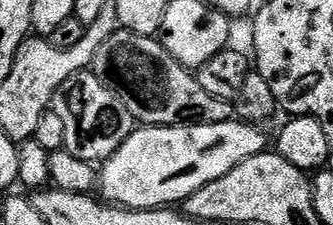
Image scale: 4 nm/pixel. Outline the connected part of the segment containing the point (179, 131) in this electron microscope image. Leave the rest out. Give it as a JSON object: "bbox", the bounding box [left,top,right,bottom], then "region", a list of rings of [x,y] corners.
{"bbox":[100,119,267,209],"region":[[[231,119],[224,123],[211,125],[156,125],[138,127],[128,139],[108,158],[100,169],[100,194],[103,202],[117,205],[123,209],[161,209],[174,207],[186,202],[193,193],[200,191],[208,183],[228,175],[232,167],[244,163],[244,159],[252,159],[252,155],[267,152],[266,137],[262,134],[261,124]]]}

